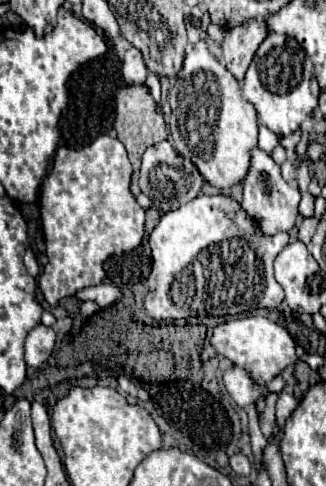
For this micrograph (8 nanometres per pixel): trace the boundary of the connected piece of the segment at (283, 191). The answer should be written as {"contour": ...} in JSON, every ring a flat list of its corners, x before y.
{"contour":[[255,148,251,152,251,168,247,178,243,180,243,210,247,214,247,218,251,218,255,222,255,226,259,226,261,234,277,234,277,232,289,232,291,228,295,228,297,216,299,216,299,188,287,186,287,182,281,176,281,168,273,162,273,158,269,154,265,154,263,150]]}

